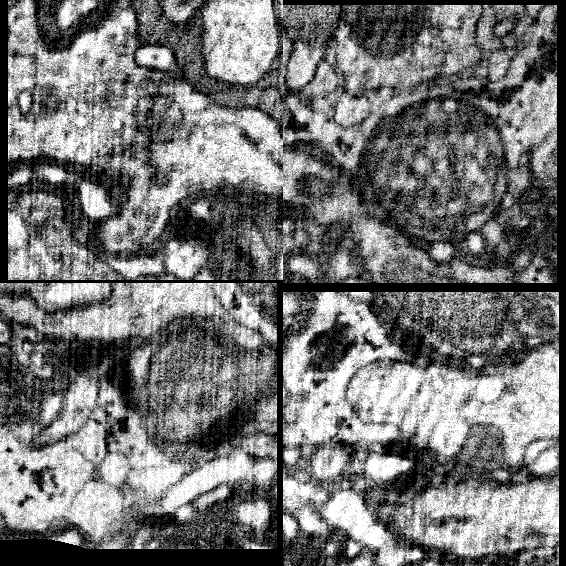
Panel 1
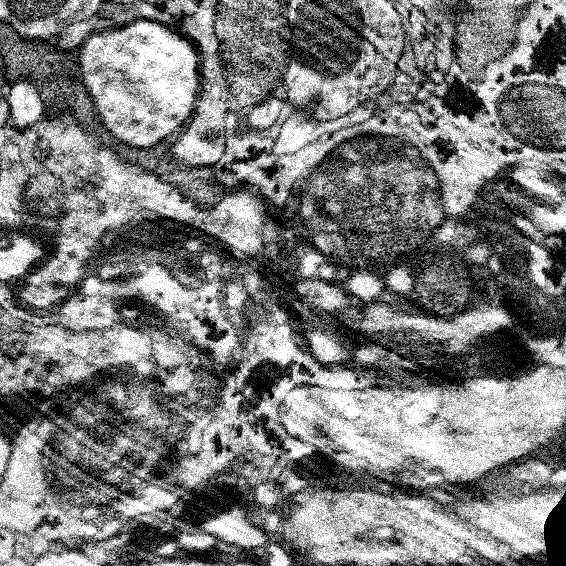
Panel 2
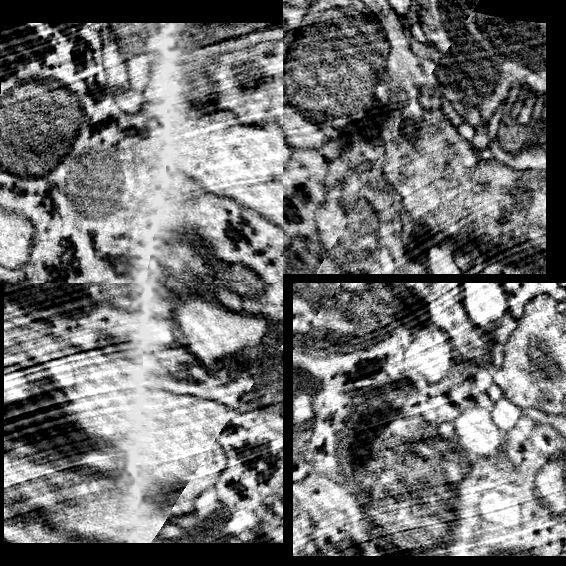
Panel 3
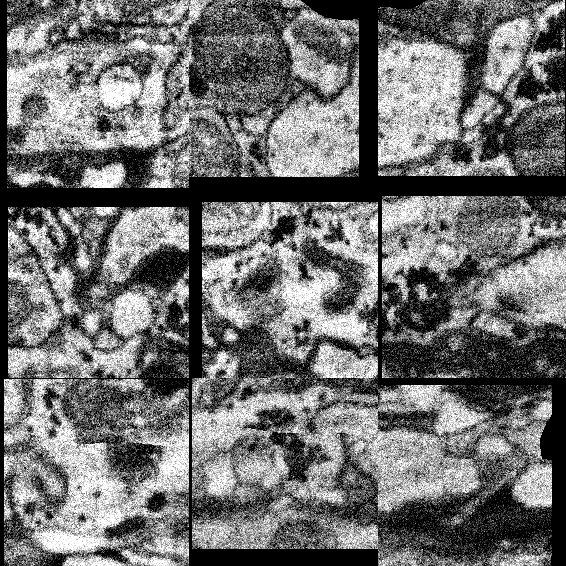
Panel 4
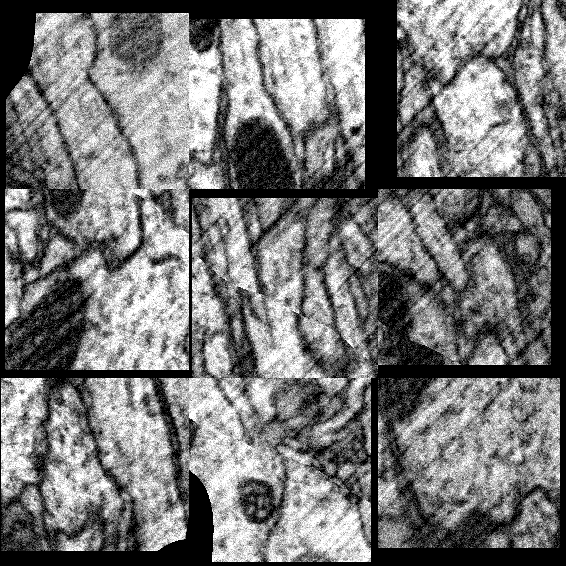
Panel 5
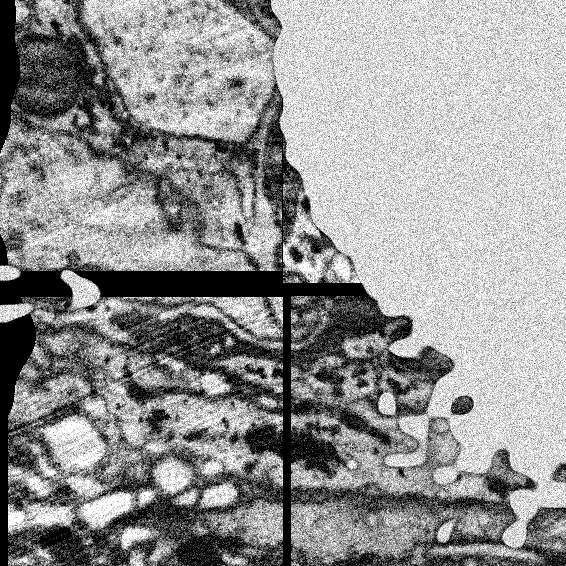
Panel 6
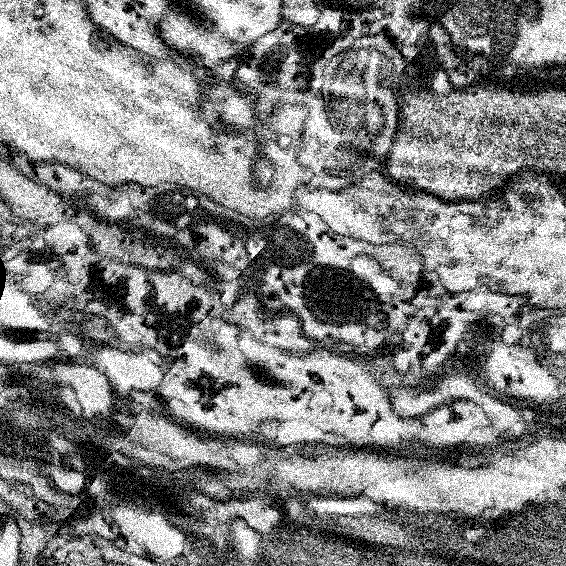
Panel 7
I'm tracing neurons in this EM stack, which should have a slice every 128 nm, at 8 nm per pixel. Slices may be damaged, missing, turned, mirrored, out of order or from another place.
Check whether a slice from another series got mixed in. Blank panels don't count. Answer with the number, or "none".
5

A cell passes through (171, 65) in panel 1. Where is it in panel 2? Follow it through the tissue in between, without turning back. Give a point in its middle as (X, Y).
(23, 99)

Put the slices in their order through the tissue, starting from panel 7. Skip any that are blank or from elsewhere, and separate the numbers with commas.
7, 6, 4, 3, 2, 1

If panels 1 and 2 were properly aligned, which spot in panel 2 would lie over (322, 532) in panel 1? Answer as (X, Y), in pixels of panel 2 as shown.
(252, 553)

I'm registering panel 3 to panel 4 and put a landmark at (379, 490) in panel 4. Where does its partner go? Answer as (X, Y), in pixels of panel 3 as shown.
(176, 448)

